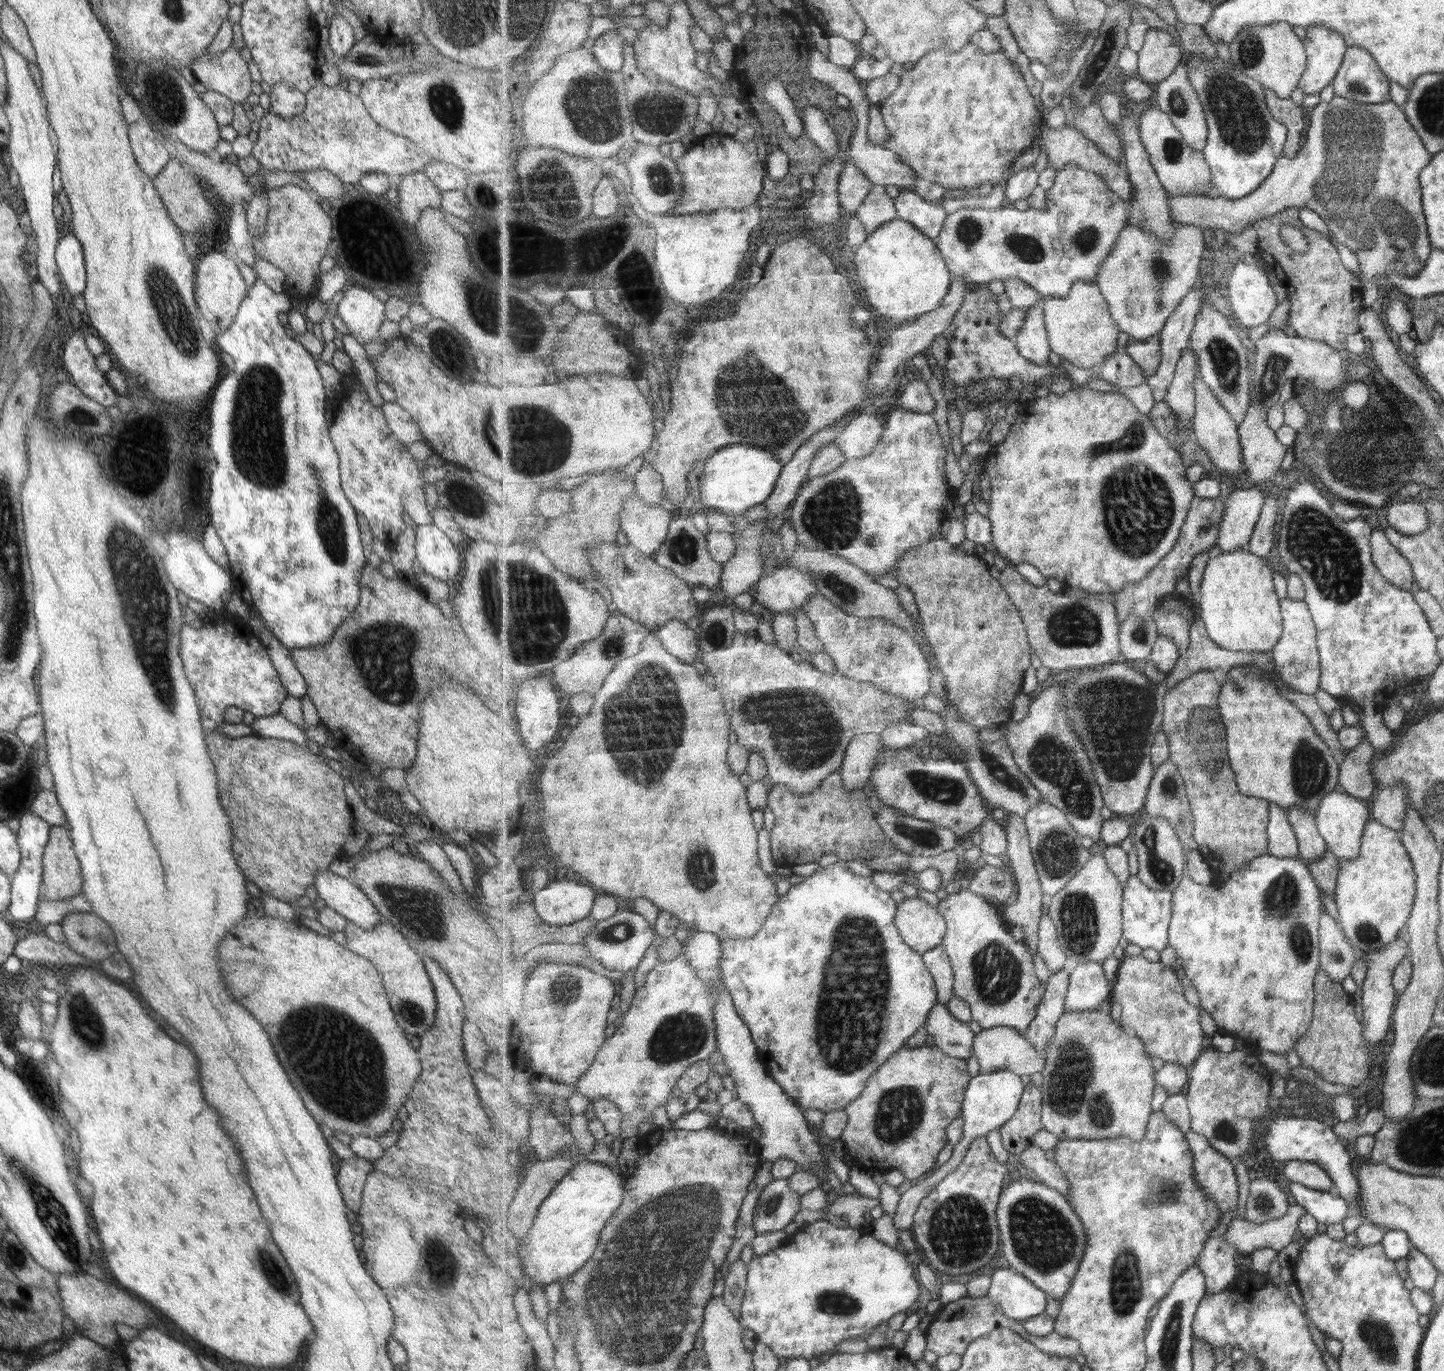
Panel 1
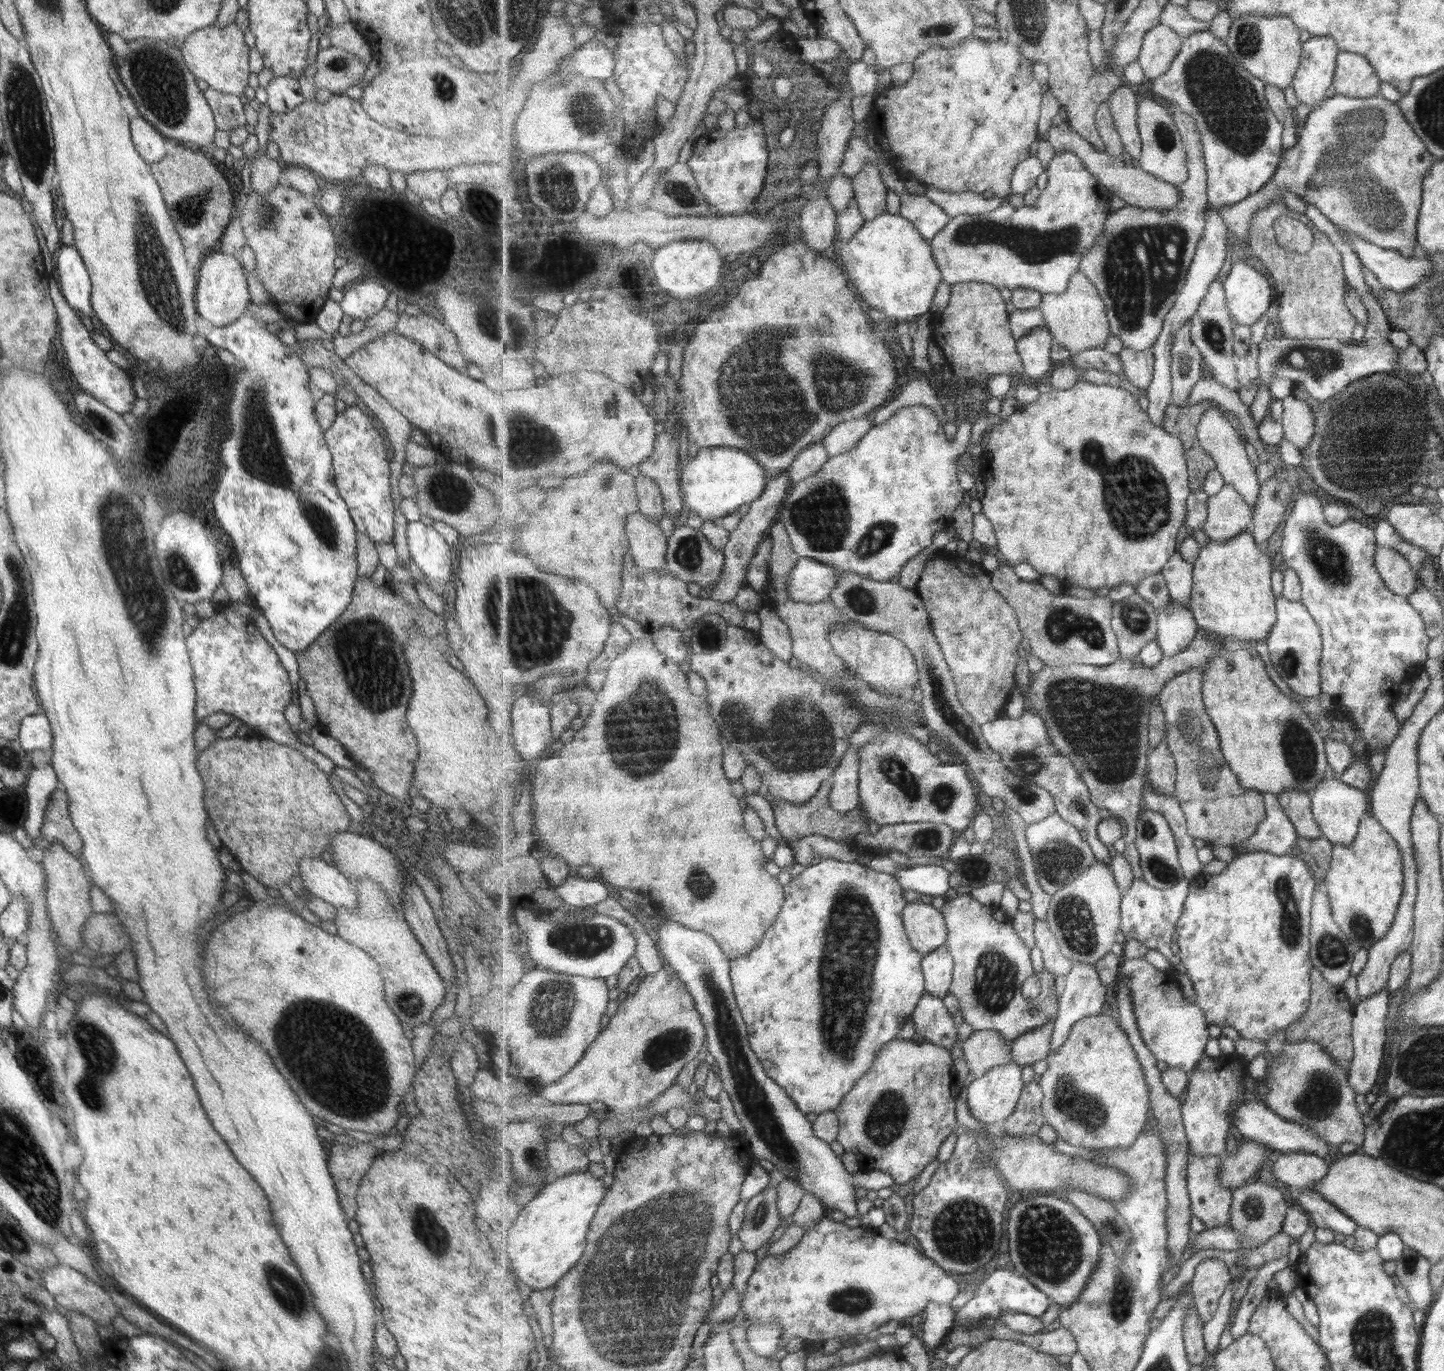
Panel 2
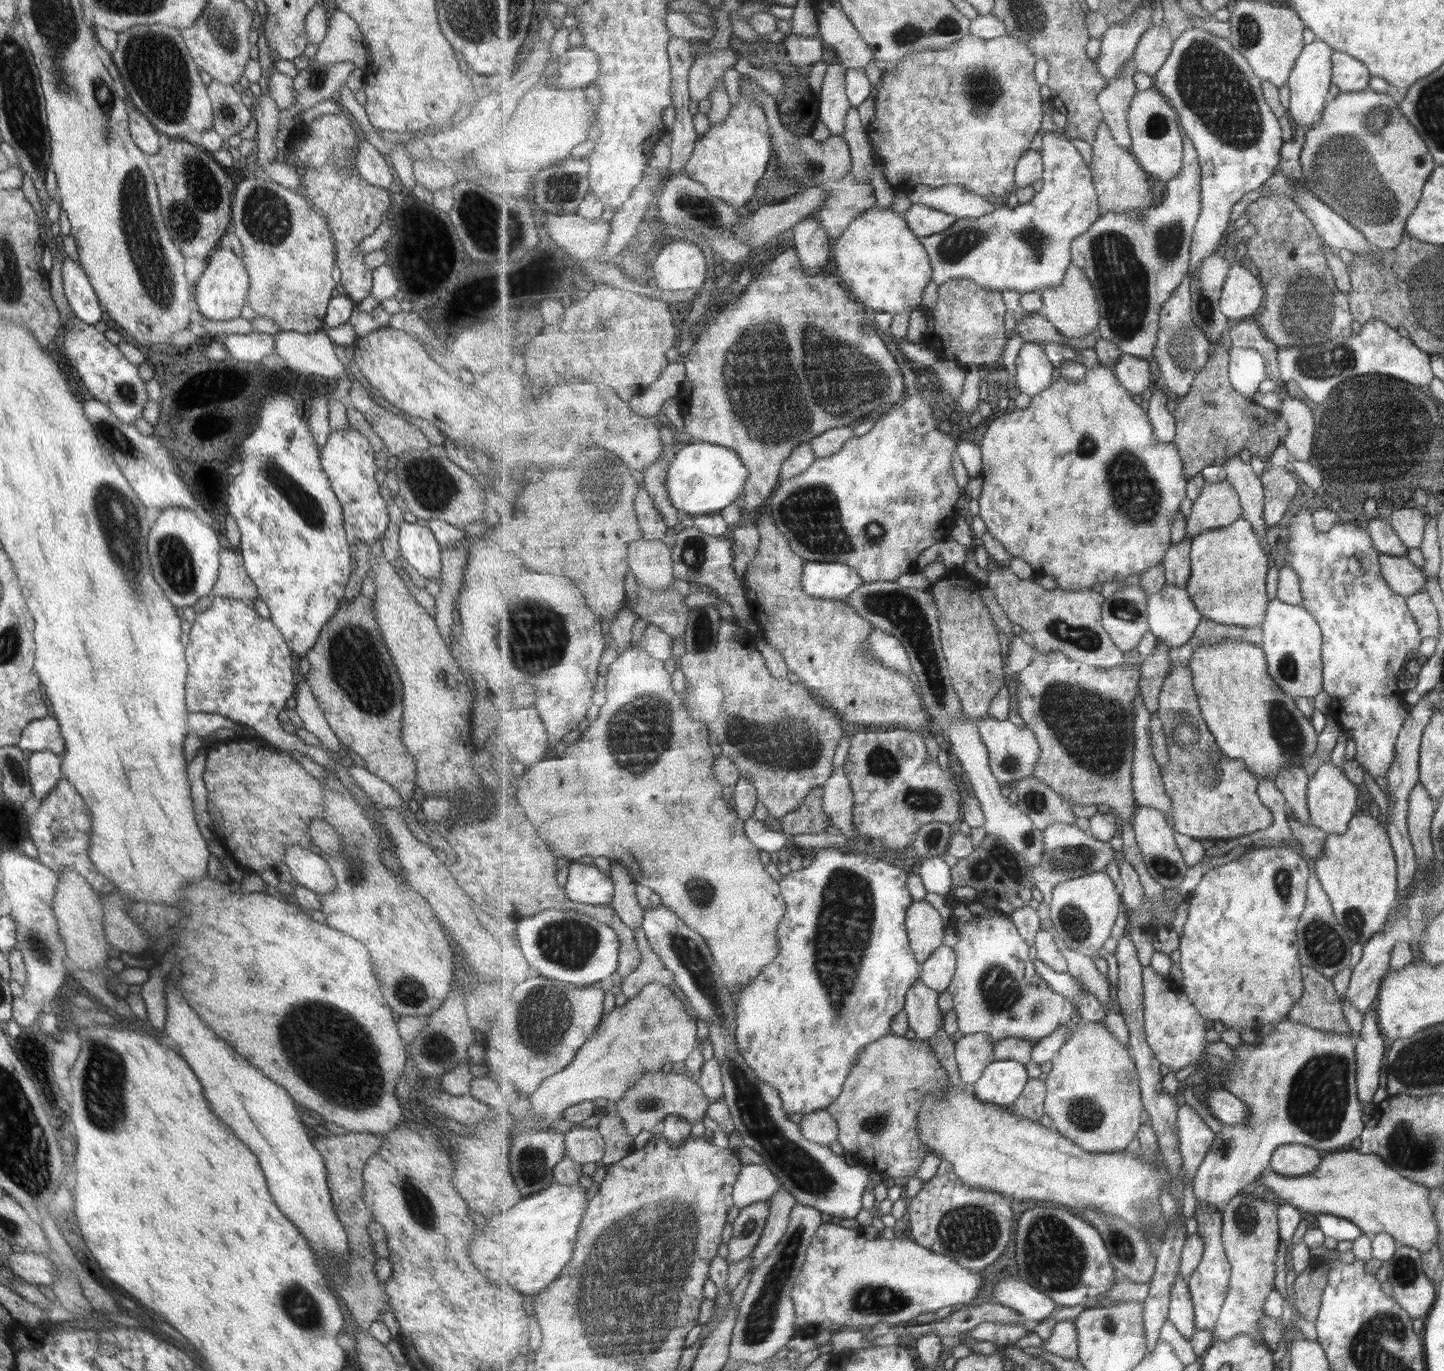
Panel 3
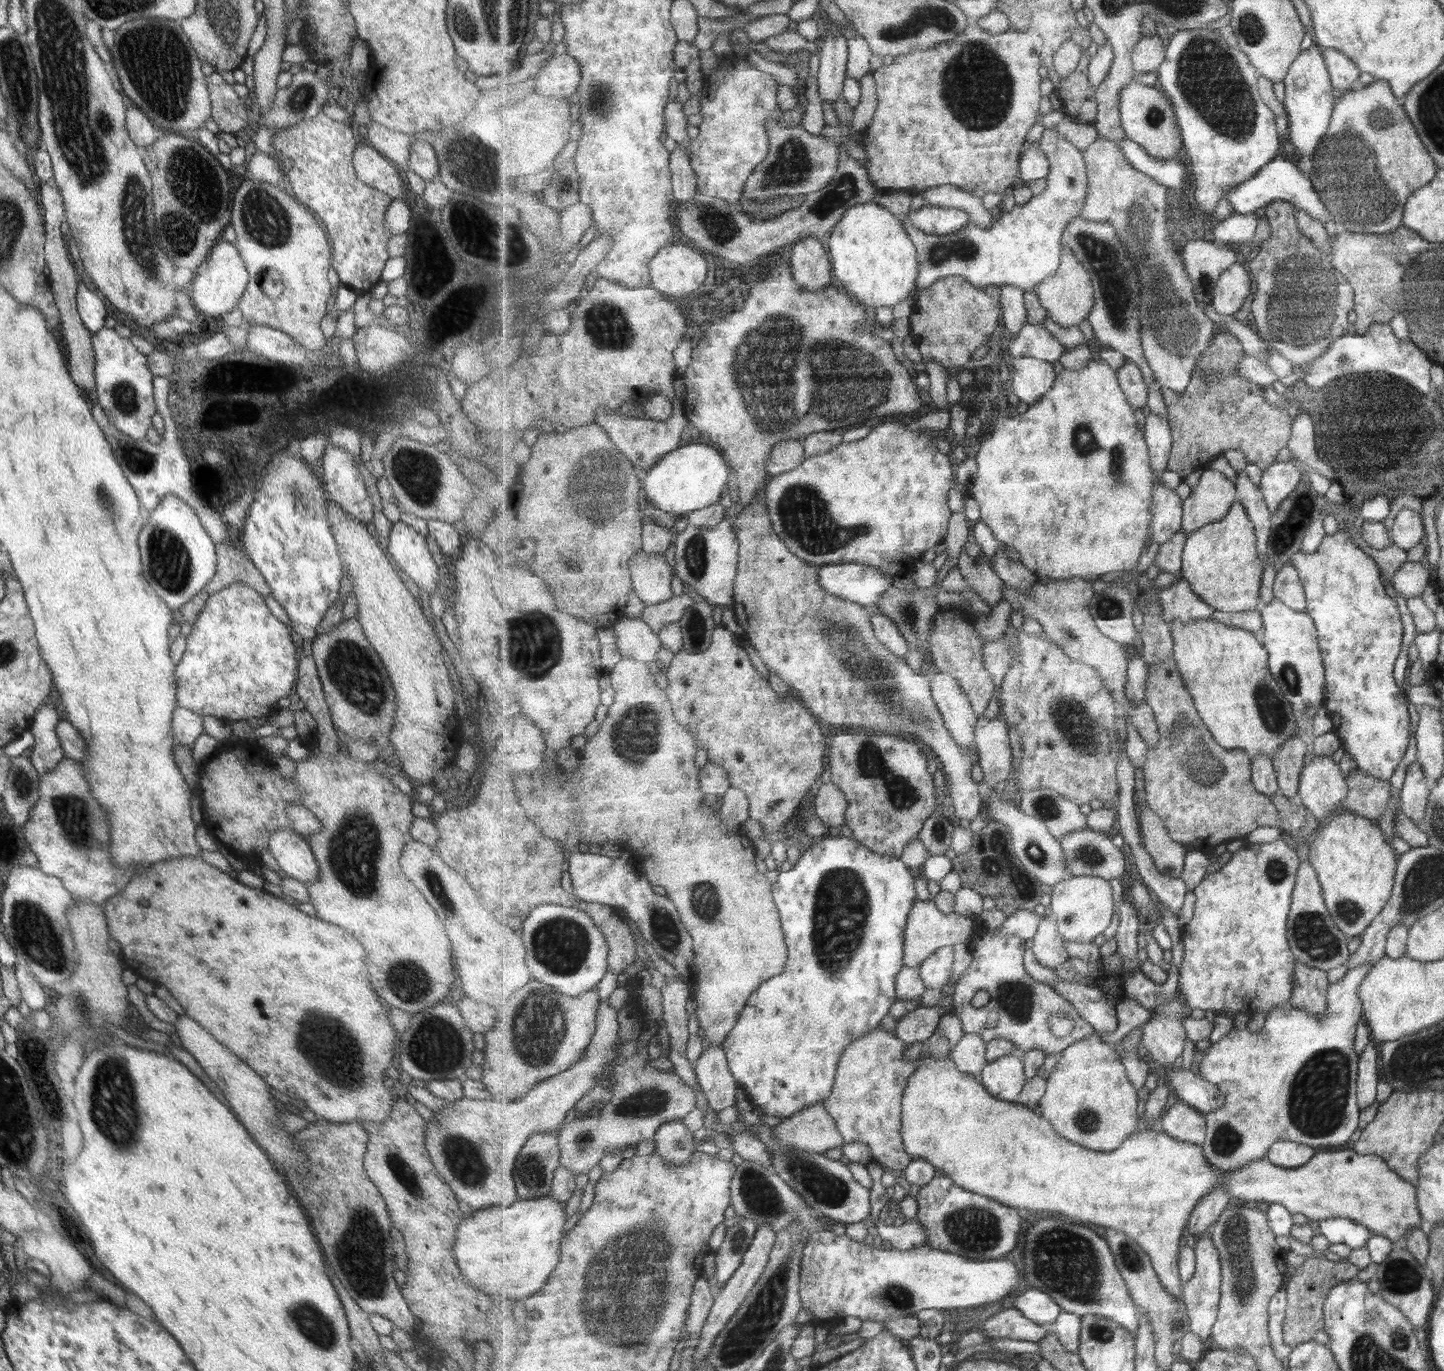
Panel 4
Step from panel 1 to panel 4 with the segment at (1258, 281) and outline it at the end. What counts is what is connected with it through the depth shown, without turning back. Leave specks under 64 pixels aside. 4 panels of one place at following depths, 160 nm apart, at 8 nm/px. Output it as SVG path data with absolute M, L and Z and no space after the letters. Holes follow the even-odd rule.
M1235 263L1223 272L1214 286L1213 307L1220 315L1239 317L1239 310L1254 291L1247 264Z

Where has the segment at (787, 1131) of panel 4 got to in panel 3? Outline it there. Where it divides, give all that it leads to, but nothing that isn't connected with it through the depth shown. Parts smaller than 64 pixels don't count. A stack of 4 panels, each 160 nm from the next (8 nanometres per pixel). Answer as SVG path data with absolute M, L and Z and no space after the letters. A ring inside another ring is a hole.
M827 1110L805 1115L799 1122L799 1128L805 1137L817 1144L828 1146L839 1138L839 1126Z

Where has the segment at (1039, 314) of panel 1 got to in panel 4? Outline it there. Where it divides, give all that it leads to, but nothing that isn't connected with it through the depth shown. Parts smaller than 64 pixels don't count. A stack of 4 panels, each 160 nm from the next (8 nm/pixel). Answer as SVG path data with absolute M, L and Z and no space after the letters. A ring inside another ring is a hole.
M1014 357L1015 394L1027 405L1035 404L1056 382L1053 364L1035 357Z

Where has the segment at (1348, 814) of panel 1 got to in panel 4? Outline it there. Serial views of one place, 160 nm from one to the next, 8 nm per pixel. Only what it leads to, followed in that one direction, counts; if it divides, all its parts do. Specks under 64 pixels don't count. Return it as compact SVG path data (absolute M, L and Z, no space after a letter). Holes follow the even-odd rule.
M1315 756L1305 764L1298 776L1295 801L1300 802L1321 825L1338 811L1348 787L1343 774L1330 756Z

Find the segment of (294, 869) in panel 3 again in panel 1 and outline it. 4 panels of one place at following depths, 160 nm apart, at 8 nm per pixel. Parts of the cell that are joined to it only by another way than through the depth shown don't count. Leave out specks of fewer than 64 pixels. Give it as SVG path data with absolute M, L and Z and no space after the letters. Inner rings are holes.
M328 869L318 870L318 872L314 874L313 886L318 892L318 904L334 910L339 916L346 918L350 924L362 928L363 930L370 930L370 928L373 928L377 924L382 924L383 920L378 910L350 879L335 875Z

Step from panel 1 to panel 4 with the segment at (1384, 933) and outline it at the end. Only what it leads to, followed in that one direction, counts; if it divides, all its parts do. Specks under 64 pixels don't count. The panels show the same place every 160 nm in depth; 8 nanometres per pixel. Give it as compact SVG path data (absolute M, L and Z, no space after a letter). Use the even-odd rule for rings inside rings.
M1347 810L1336 811L1316 834L1302 845L1304 858L1313 867L1325 906L1335 926L1349 936L1360 936L1365 927L1379 914L1392 891L1397 855L1388 846L1376 822Z

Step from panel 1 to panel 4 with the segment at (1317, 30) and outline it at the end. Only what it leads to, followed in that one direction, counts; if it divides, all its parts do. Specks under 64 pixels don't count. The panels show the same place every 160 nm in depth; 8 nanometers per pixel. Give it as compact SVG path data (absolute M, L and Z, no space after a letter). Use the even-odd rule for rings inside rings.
M1313 44L1301 51L1290 64L1288 75L1284 80L1286 98L1283 104L1289 116L1289 142L1300 156L1301 154L1313 156L1331 119L1333 96L1331 96L1331 86L1329 86L1328 69L1321 55L1317 50L1317 45Z

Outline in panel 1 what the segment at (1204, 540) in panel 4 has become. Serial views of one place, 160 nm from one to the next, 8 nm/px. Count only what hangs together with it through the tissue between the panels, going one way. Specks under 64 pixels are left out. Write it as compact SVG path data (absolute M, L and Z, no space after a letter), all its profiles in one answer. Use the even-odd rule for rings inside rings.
M1240 548L1233 552L1222 551L1221 555L1212 558L1205 569L1201 581L1200 619L1205 623L1209 637L1221 649L1228 651L1256 650L1269 652L1281 641L1284 632L1284 617L1282 616L1281 600L1273 584L1273 570L1265 557L1249 552L1247 548Z

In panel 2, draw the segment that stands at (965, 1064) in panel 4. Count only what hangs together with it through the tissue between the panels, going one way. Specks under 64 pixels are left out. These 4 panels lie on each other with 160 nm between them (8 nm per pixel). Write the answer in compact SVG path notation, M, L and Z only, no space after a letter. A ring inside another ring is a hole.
M978 1030L960 1045L970 1074L981 1079L994 1067L1013 1063L1011 1044L998 1030Z

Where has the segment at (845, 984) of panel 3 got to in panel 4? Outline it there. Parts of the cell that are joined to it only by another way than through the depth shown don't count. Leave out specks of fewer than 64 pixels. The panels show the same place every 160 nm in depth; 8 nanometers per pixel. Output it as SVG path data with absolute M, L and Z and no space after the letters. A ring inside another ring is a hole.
M825 835L814 840L811 846L803 852L797 864L788 871L780 871L777 882L772 884L772 891L777 908L780 910L782 926L785 926L785 940L789 940L789 964L781 976L765 980L765 984L761 984L761 988L757 988L749 997L748 1003L741 1011L736 1027L727 1035L721 1045L725 1050L729 1068L735 1076L738 1086L750 1094L755 1106L759 1106L763 1114L789 1119L831 1096L833 1087L835 1087L839 1060L845 1049L849 1047L849 1044L855 1043L858 1038L880 1027L879 1024L883 1022L883 1018L889 1014L891 1006L898 999L896 978L905 966L904 934L909 913L917 901L917 892L915 892L915 875L917 874L919 873L907 866L903 860L899 860L899 857L875 853L867 846L860 844L854 837L851 839L851 837L842 835L837 837Z

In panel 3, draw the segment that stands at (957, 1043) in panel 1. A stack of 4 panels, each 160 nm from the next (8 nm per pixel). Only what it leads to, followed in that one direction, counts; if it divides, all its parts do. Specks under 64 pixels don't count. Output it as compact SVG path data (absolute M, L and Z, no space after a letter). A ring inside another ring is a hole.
M921 979L908 992L904 1009L907 1012L909 1027L915 1031L915 1039L927 1041L943 1028L942 1010L938 1005L939 995L940 992L937 992L934 988L929 988Z

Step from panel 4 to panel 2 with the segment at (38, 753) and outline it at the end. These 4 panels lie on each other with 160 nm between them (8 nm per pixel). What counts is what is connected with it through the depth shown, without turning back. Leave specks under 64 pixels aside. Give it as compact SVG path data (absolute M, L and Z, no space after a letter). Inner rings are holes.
M48 762L41 768L33 766L23 785L26 799L28 800L28 809L22 828L32 844L38 845L41 840L40 830L42 829L45 807L48 803L50 792L59 788L59 784L56 774Z

